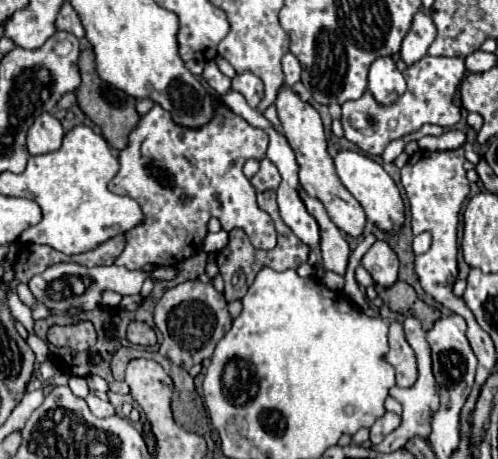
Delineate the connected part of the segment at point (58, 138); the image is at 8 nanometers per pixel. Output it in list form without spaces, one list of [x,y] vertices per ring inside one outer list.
[[[43,113],[35,119],[33,127],[29,129],[27,135],[27,151],[31,155],[41,155],[41,153],[51,153],[61,147],[63,141],[63,127],[57,117],[51,113]]]

